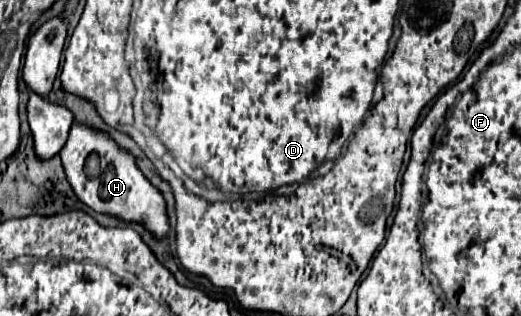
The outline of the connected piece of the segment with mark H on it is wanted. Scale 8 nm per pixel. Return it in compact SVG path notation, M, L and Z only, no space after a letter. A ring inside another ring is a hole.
M73 123L69 131L69 139L59 151L59 155L63 159L67 179L75 195L79 197L79 201L83 201L85 205L89 205L99 213L119 215L125 221L141 221L141 217L145 217L149 231L159 239L165 237L169 229L169 217L167 217L167 203L163 193L137 167L137 159L133 157L133 153L127 149L121 149L109 133L89 127L85 123ZM91 151L97 151L101 157L101 173L95 179L89 179L83 171L85 157Z

